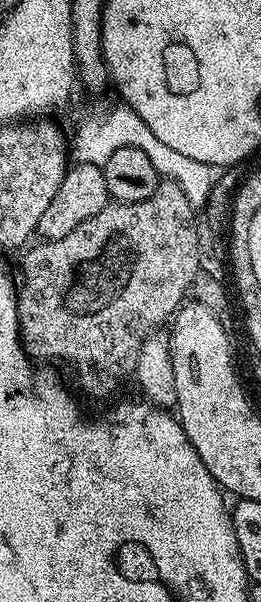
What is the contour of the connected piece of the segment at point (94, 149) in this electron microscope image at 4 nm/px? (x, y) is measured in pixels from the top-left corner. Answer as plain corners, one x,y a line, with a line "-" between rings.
122,103
119,106
119,109
98,109
95,113
88,114
79,123
78,130
74,133
74,141
72,137
73,160
78,163
103,166
106,164
108,155
112,155
112,151
120,151
124,147
136,147
144,151
148,159
152,159
152,167
159,175
167,181
177,183
195,211
201,210
214,186
215,170
210,170
213,168
205,161
188,159
188,155
180,155
180,151
166,146
161,139
156,139
156,135
152,135
144,119
134,116
129,105

